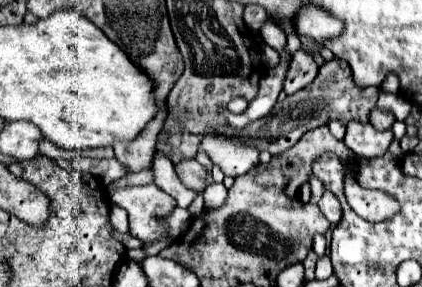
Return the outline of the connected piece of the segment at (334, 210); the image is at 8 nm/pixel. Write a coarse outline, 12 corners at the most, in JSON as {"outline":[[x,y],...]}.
{"outline":[[328,189],[318,207],[332,225],[342,217],[340,203]]}

